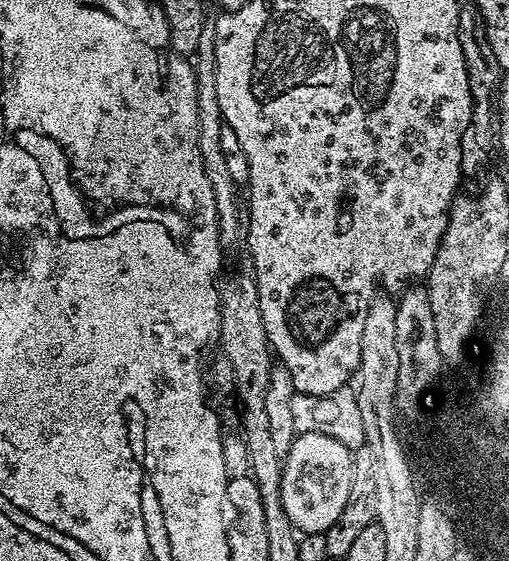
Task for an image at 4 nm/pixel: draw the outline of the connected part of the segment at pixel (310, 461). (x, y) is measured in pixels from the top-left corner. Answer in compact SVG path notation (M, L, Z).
M299 433L293 439L290 450L282 458L283 472L281 474L282 506L289 516L293 529L301 528L304 534L324 534L334 528L340 521L342 510L346 510L346 502L350 498L354 463L352 464L353 449L322 433Z

